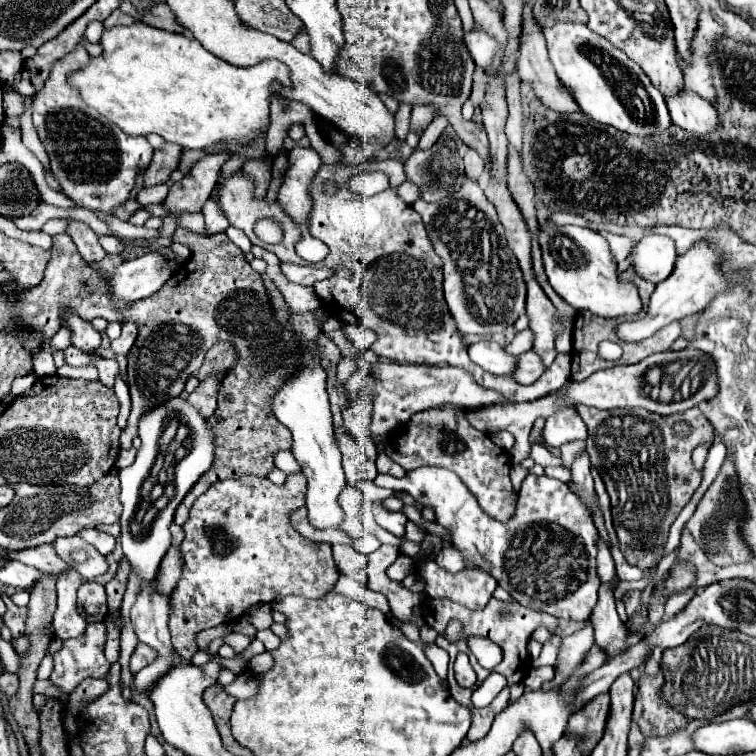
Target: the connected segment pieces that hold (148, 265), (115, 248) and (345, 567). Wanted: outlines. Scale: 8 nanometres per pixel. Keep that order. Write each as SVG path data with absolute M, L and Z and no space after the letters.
M156 250L124 262L110 276L114 306L128 306L128 302L152 296L170 276L170 260Z
M98 236L98 238L100 238L100 244L104 246L104 250L106 250L108 254L120 254L122 250L126 250L124 244L118 242L118 240L112 238L112 236Z
M336 544L336 546L332 546L332 550L334 550L336 566L338 566L338 570L342 574L352 576L352 574L356 574L356 572L366 568L366 556L356 552L352 546L340 546L340 544Z

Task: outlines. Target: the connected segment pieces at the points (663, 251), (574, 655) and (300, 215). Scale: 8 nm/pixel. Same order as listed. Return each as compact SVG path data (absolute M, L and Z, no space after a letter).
M646 234L640 240L632 242L628 258L636 276L658 284L664 278L668 278L668 274L674 268L674 242L668 236Z
M588 620L584 628L580 628L576 634L566 636L562 640L562 646L558 652L558 662L554 666L556 676L552 682L544 682L542 690L552 690L552 688L558 688L560 684L564 684L574 674L574 670L586 660L586 654L592 646L594 646L594 628L592 628L592 622Z
M294 148L288 154L288 172L278 192L278 200L284 210L300 224L302 232L306 232L306 218L310 212L310 198L308 186L314 178L316 170L320 168L322 160L314 148Z

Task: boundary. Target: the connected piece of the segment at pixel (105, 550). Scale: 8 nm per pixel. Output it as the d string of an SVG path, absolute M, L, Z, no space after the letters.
M84 528L78 532L80 538L84 538L88 544L92 544L100 554L110 554L114 544L116 544L116 538L106 534L106 532L100 532L100 530L90 530L90 528Z

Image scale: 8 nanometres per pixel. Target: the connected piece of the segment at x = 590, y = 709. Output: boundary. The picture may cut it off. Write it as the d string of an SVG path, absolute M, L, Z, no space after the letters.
M602 694L600 698L594 698L580 710L580 714L572 714L568 720L566 736L572 734L578 738L578 748L584 750L584 754L590 754L596 742L600 742L600 734L604 734L604 722L608 718L608 694Z

